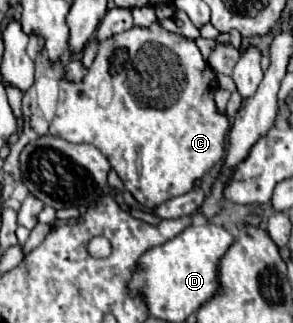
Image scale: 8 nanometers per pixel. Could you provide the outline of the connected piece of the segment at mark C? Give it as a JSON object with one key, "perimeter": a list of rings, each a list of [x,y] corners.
{"perimeter":[[[160,20],[146,28],[132,26],[100,44],[82,82],[70,84],[64,78],[60,80],[60,98],[50,134],[68,142],[86,142],[96,146],[118,172],[124,188],[144,208],[156,208],[174,196],[190,192],[196,180],[200,180],[224,156],[230,120],[216,108],[216,90],[216,74],[194,40],[164,30]]]}

